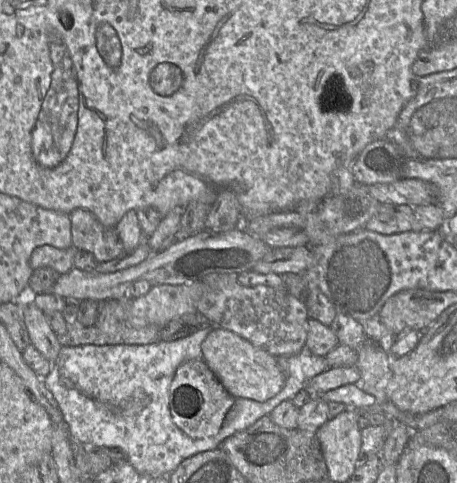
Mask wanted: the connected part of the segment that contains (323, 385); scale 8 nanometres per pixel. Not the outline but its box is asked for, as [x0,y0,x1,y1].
[304,366,361,398]

